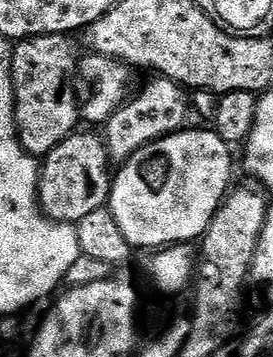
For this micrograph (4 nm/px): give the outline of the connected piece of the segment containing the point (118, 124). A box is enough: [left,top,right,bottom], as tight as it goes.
[102,77,189,160]

